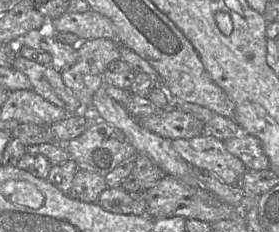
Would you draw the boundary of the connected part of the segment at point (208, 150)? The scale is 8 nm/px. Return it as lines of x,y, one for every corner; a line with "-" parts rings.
212,135
175,139
172,146
188,164
208,170
230,185
240,185
248,170
239,158
228,152
224,141

